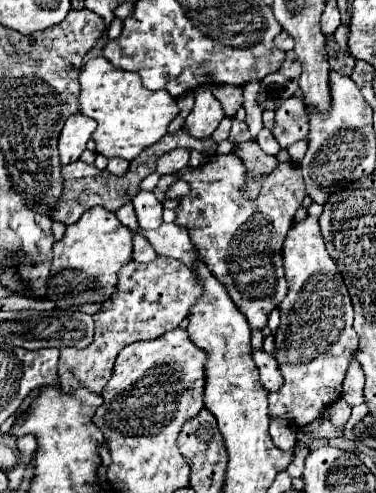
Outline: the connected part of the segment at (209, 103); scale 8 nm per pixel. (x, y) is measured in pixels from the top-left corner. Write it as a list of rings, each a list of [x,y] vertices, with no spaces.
[[[210,85],[196,87],[194,97],[196,97],[194,109],[186,117],[182,129],[188,129],[188,133],[192,133],[192,137],[196,139],[204,139],[214,133],[220,119],[224,117],[224,111],[220,107],[220,101],[212,95]]]

